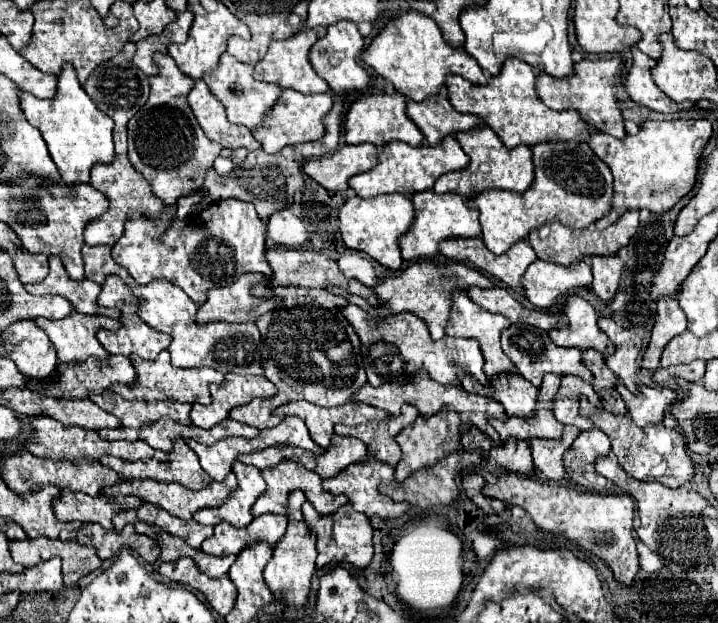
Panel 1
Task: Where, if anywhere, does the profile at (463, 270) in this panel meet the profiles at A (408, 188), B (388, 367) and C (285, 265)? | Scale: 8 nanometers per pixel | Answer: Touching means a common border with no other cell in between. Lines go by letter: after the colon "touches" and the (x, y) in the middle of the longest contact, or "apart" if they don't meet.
A: apart
B: touches (421, 319)
C: touches (376, 296)

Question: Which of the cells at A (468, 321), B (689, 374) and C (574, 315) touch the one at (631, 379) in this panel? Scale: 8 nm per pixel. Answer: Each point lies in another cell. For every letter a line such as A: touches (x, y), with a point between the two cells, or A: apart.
A: apart
B: apart
C: touches (607, 337)

